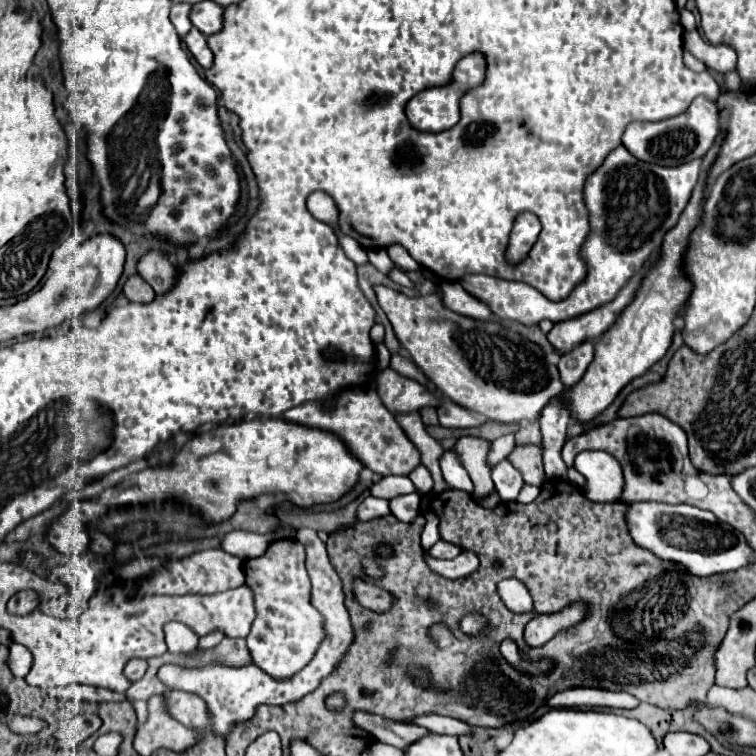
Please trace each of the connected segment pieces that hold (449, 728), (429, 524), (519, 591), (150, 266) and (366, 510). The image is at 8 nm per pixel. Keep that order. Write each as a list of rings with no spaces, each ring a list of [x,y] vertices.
[[[430,714],[430,716],[418,716],[414,720],[406,720],[410,724],[416,724],[416,726],[422,726],[434,734],[450,734],[450,736],[460,736],[460,734],[468,734],[470,732],[470,726],[460,722],[460,720],[454,720],[454,718],[448,718],[448,716],[436,716],[436,714]]]
[[[427,509],[423,515],[426,519],[426,524],[424,532],[422,532],[422,546],[424,546],[424,550],[430,550],[440,540],[440,534],[438,534],[440,518],[431,509]]]
[[[500,580],[498,582],[498,594],[502,602],[512,610],[512,612],[532,612],[532,598],[526,590],[526,586],[520,580]]]
[[[148,252],[138,264],[138,272],[156,294],[170,292],[178,278],[178,272],[162,252]]]
[[[368,496],[368,498],[358,506],[358,520],[360,520],[360,522],[372,520],[372,518],[380,518],[380,516],[386,516],[386,514],[390,514],[388,500],[380,500],[380,498]]]

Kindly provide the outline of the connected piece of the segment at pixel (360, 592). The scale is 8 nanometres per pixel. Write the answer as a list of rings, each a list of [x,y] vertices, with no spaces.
[[[358,580],[354,584],[354,594],[358,598],[358,602],[362,606],[368,606],[370,610],[376,610],[376,612],[384,612],[384,610],[390,610],[392,608],[392,594],[388,594],[386,590],[374,586],[374,584],[366,584],[362,580]]]

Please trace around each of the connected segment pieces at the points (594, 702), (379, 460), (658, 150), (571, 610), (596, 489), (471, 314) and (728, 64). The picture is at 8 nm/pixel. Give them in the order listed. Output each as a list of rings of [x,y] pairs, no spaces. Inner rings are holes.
[[[570,688],[550,696],[546,704],[550,708],[634,708],[640,704],[640,700],[628,692]]]
[[[354,386],[354,390],[342,390],[338,402],[334,402],[334,410],[322,410],[322,406],[314,406],[314,402],[306,402],[306,406],[290,408],[284,414],[286,420],[298,422],[304,426],[330,430],[340,436],[350,452],[358,456],[358,460],[372,472],[382,476],[408,476],[414,468],[422,464],[418,448],[408,440],[396,418],[386,410],[378,392],[368,386]]]
[[[698,96],[690,104],[690,108],[680,116],[662,122],[632,122],[622,136],[622,144],[626,146],[626,150],[630,150],[630,154],[634,154],[644,162],[654,162],[660,166],[678,166],[702,158],[714,144],[718,132],[720,132],[720,116],[716,102],[706,96]]]
[[[576,602],[558,614],[536,616],[528,622],[526,632],[524,632],[524,640],[530,646],[542,646],[550,638],[554,638],[560,630],[566,630],[566,628],[582,622],[586,614],[588,614],[588,606],[584,602]]]
[[[585,450],[574,460],[574,468],[586,478],[584,496],[592,502],[614,502],[622,496],[622,466],[601,450]]]
[[[440,282],[442,290],[442,300],[446,308],[474,320],[492,320],[492,312],[484,302],[478,302],[472,298],[458,282]]]
[[[690,30],[684,34],[684,48],[688,52],[692,52],[696,58],[700,58],[710,70],[716,70],[716,72],[732,72],[736,68],[736,60],[738,60],[738,54],[732,46],[728,44],[706,44],[698,30]]]

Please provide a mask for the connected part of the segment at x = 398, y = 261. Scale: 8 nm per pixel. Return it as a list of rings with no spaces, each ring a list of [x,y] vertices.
[[[390,244],[390,246],[386,248],[386,252],[388,252],[390,260],[396,264],[396,268],[400,268],[400,270],[418,270],[418,268],[420,268],[420,264],[406,252],[404,246]]]

